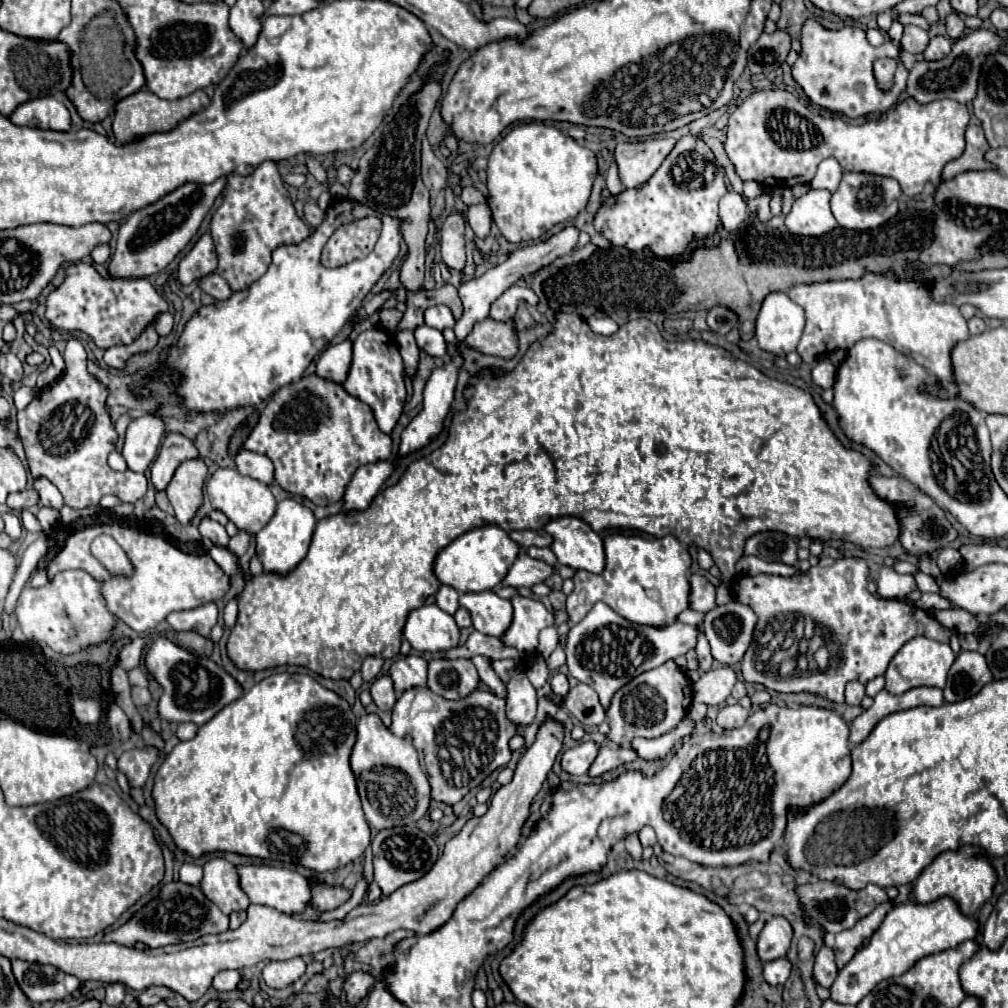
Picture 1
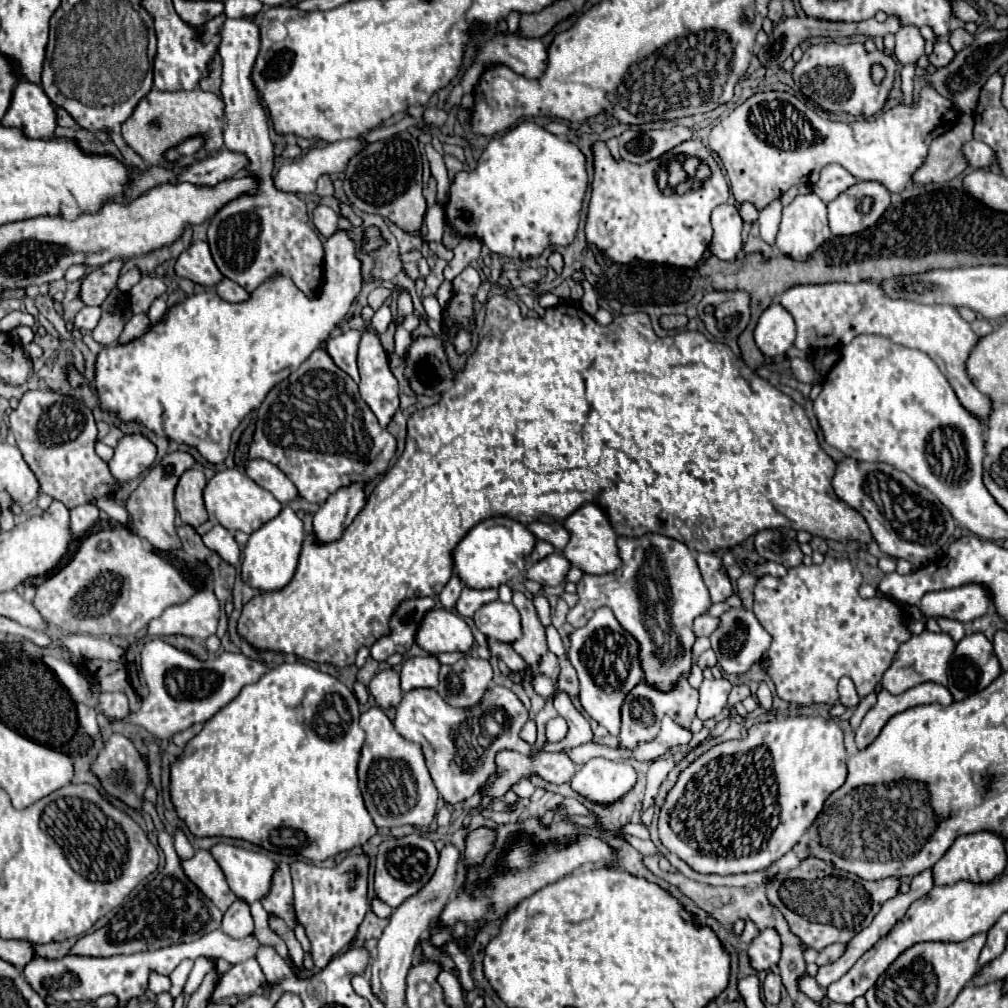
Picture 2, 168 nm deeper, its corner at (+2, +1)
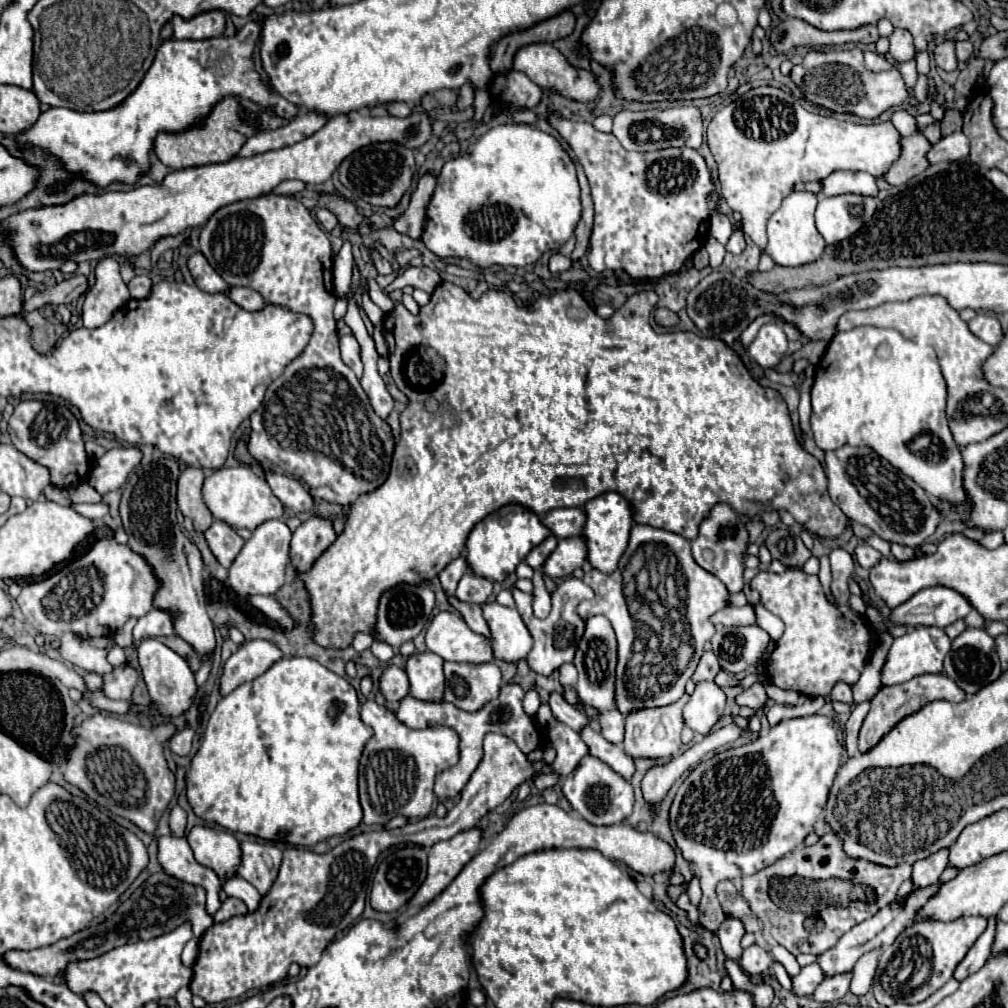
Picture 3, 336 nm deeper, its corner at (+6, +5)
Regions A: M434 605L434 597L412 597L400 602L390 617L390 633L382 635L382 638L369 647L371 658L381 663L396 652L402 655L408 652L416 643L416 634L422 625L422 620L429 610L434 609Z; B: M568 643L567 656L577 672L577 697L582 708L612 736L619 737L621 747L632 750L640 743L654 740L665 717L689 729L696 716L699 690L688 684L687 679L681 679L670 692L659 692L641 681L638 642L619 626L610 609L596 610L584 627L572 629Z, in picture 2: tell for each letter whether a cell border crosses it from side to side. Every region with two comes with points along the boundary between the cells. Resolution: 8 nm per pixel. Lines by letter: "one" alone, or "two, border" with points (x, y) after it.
A: one
B: two, border (641, 681), (625, 696), (621, 704), (619, 736)

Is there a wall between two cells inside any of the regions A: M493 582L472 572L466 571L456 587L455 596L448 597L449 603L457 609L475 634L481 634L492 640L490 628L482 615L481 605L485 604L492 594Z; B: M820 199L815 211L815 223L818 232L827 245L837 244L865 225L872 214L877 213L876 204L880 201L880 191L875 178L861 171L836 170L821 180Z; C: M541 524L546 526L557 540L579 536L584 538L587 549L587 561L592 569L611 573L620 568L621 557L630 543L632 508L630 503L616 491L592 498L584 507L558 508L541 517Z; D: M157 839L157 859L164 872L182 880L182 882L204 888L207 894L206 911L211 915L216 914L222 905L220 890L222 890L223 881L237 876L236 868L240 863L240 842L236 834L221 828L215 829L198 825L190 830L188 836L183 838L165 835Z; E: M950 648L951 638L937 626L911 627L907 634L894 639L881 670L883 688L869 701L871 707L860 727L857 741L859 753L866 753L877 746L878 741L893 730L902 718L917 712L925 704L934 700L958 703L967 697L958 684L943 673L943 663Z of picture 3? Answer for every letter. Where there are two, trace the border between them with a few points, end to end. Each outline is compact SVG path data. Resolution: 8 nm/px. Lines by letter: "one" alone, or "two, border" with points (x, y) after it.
A: two, border (455, 596), (461, 601), (480, 605)
B: two, border (879, 196), (851, 192), (822, 196), (820, 198)
C: two, border (583, 507), (584, 524), (580, 530), (581, 534)
D: two, border (186, 837), (186, 841), (192, 850), (193, 858), (201, 865), (212, 869), (223, 880)
E: two, border (942, 673), (924, 673), (900, 683), (883, 686)

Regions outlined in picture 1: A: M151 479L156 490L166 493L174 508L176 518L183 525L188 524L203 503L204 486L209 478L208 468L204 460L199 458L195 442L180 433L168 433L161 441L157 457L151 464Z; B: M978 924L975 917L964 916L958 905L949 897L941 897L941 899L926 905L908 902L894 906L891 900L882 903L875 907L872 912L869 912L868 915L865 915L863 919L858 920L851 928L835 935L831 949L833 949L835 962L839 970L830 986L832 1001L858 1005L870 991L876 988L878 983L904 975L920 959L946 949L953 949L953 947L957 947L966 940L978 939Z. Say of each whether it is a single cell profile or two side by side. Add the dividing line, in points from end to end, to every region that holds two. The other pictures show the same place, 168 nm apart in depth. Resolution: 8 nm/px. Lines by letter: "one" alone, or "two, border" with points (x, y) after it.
A: two, border (198, 458), (194, 457), (184, 460), (173, 472), (165, 486), (165, 490)
B: two, border (893, 905), (868, 939), (839, 968)

